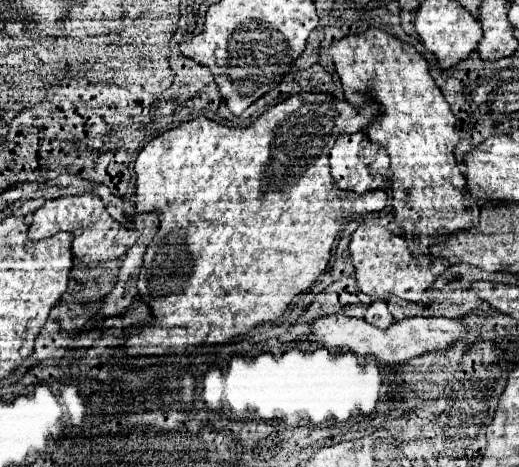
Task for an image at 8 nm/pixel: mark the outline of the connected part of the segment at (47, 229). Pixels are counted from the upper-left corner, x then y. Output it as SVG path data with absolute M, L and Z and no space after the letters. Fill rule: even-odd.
M82 194L82 196L64 196L64 198L56 198L56 200L48 200L40 210L34 212L32 216L32 224L28 228L28 238L38 242L38 240L44 240L44 238L50 238L58 232L70 232L74 236L72 240L72 254L76 256L76 260L82 264L82 266L88 266L88 264L100 264L100 262L108 262L108 260L116 260L120 258L130 246L136 244L136 240L140 238L140 230L128 230L128 228L122 228L104 208L102 200L96 196L96 194Z

